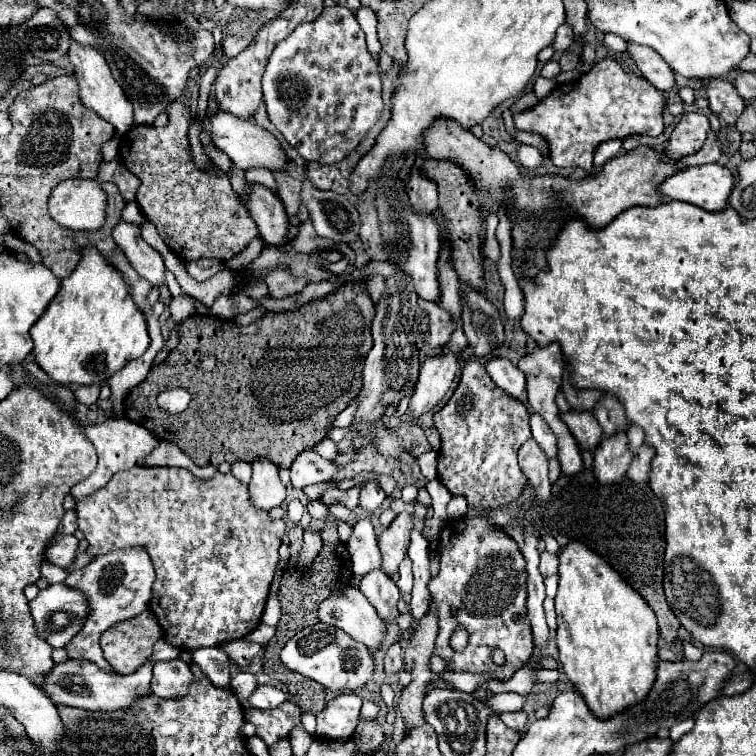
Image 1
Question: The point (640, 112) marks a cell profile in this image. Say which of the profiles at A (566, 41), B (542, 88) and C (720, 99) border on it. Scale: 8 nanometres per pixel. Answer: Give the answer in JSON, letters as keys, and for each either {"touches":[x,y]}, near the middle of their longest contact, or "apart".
{"A":"apart","B":{"touches":[549,93]},"C":"apart"}

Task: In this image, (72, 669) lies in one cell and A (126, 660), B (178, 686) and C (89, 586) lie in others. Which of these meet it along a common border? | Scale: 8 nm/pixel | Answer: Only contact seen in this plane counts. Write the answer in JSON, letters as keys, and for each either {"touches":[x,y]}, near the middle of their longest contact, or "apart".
{"A":{"touches":[141,665]},"B":{"touches":[152,668]},"C":{"touches":[93,663]}}

